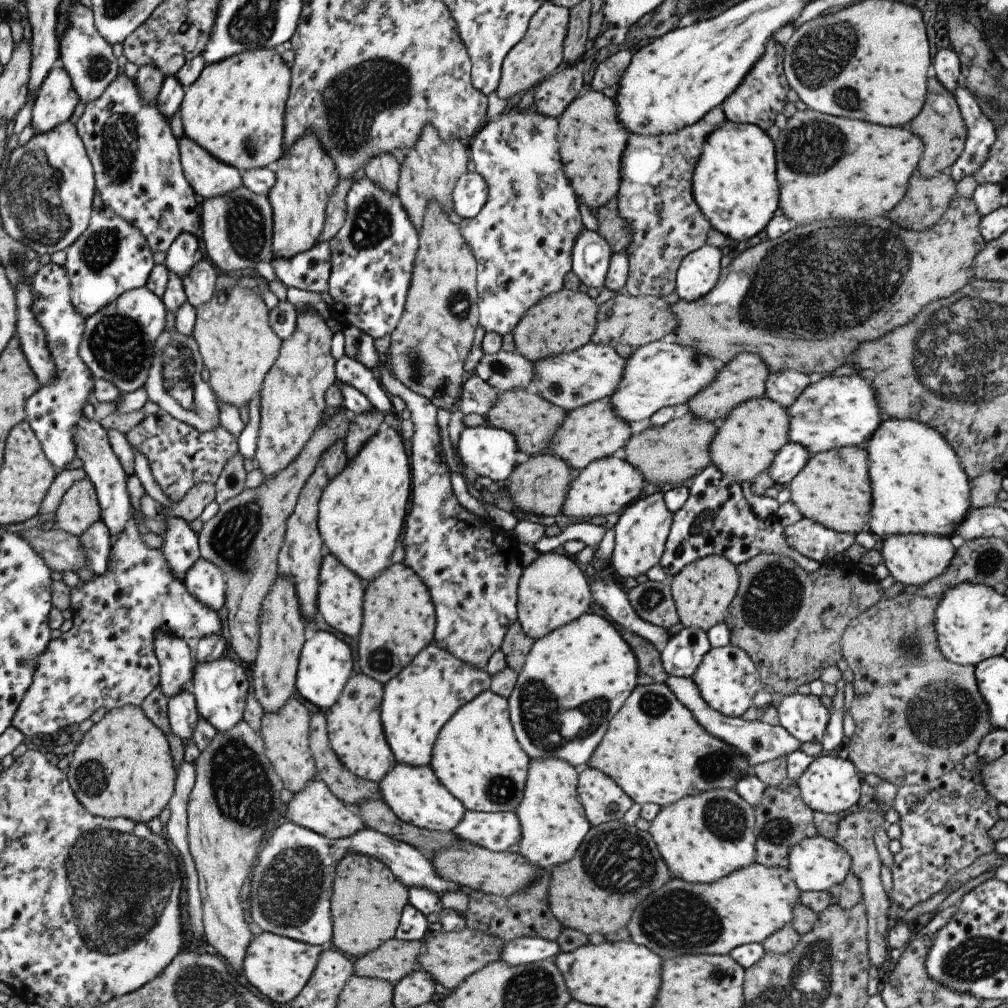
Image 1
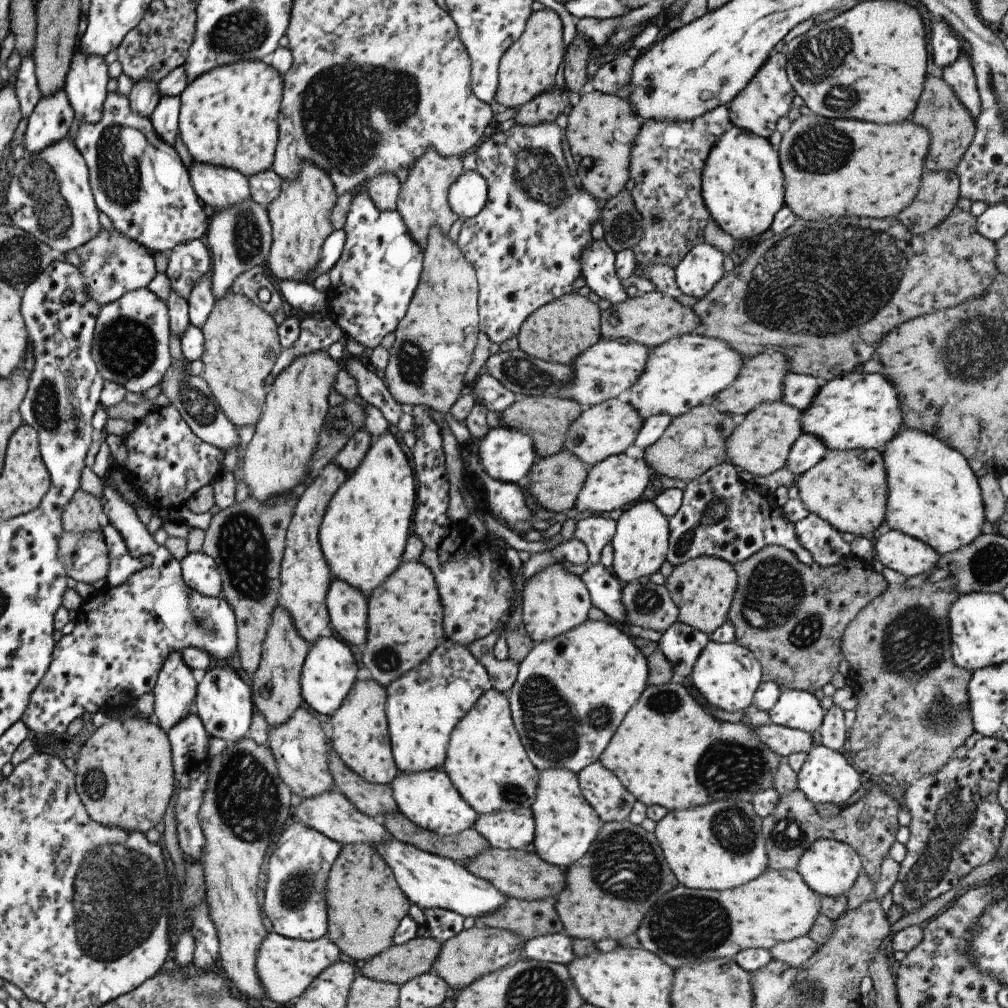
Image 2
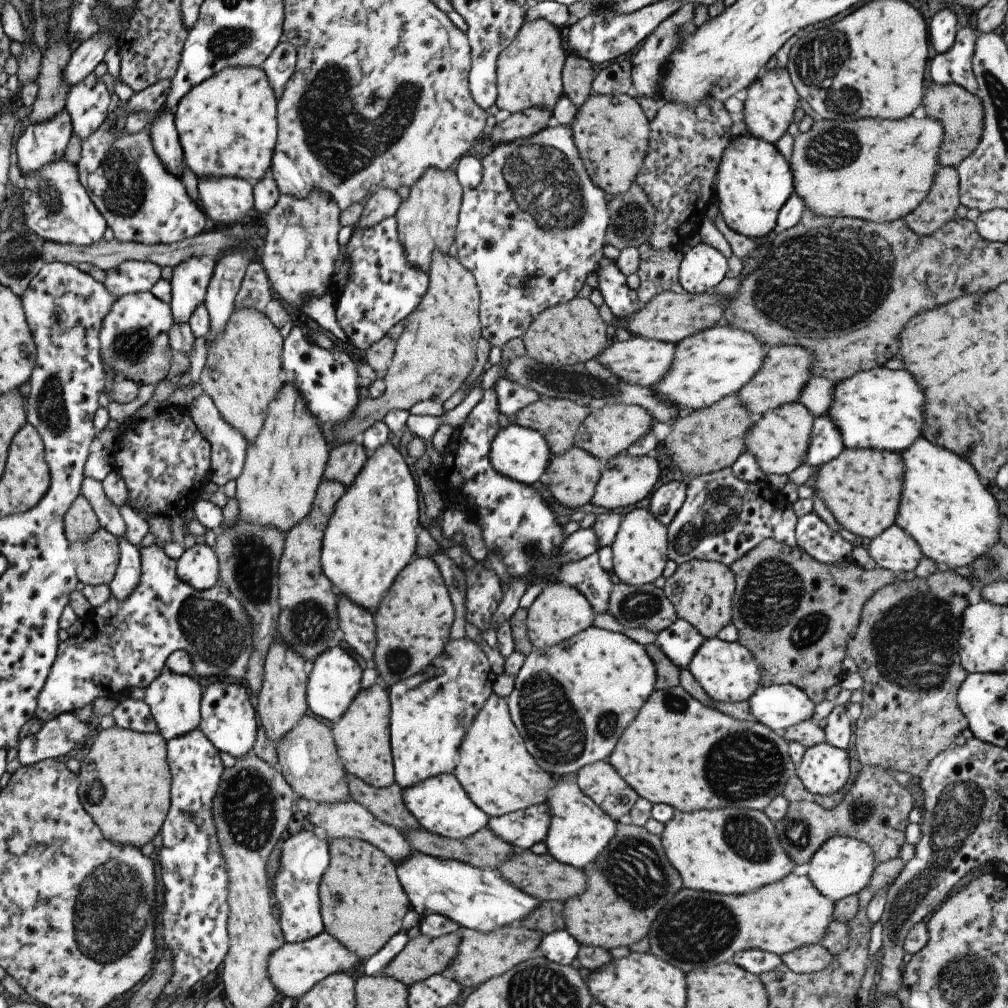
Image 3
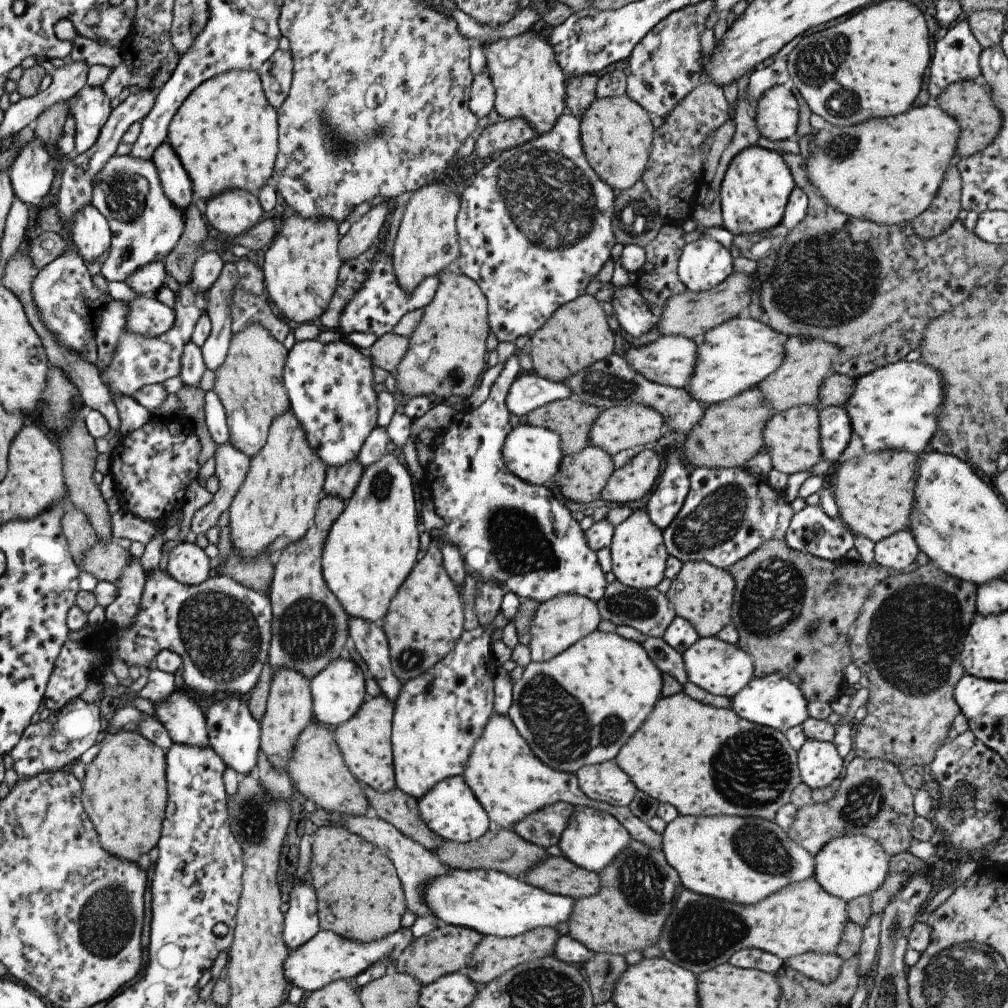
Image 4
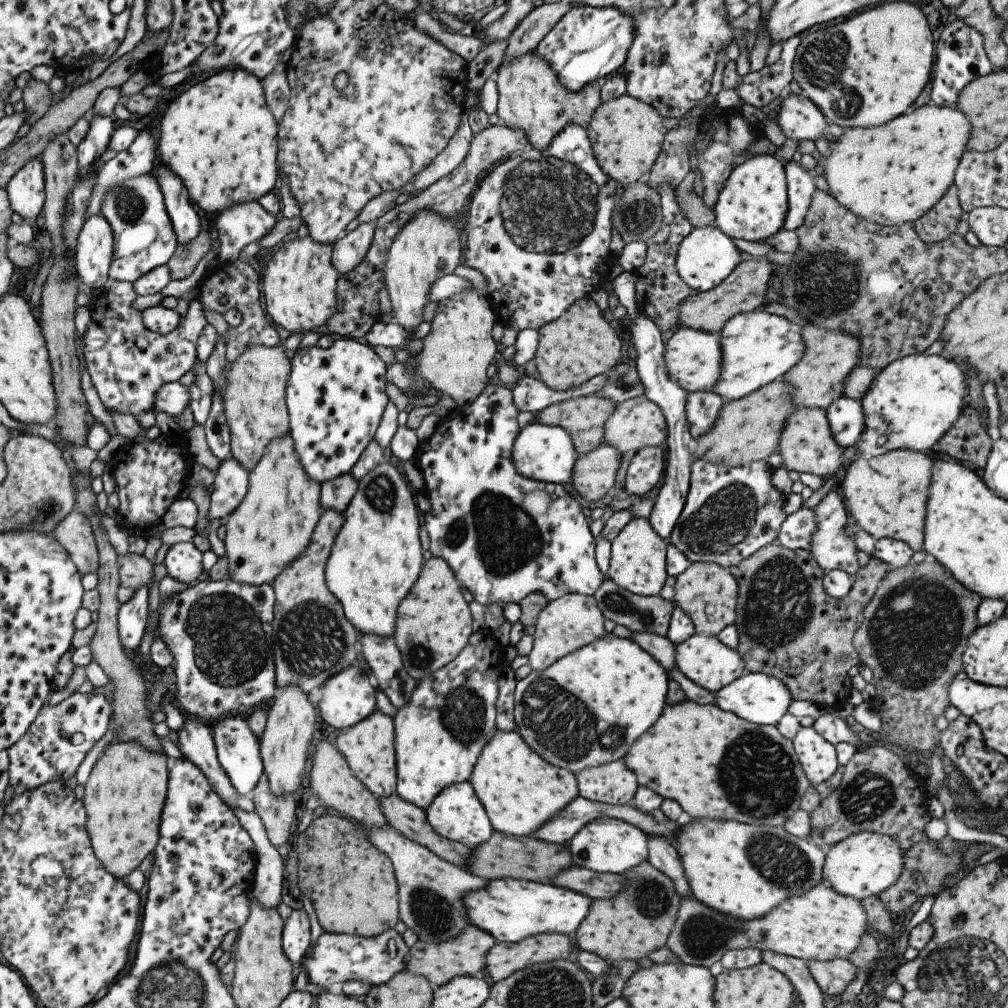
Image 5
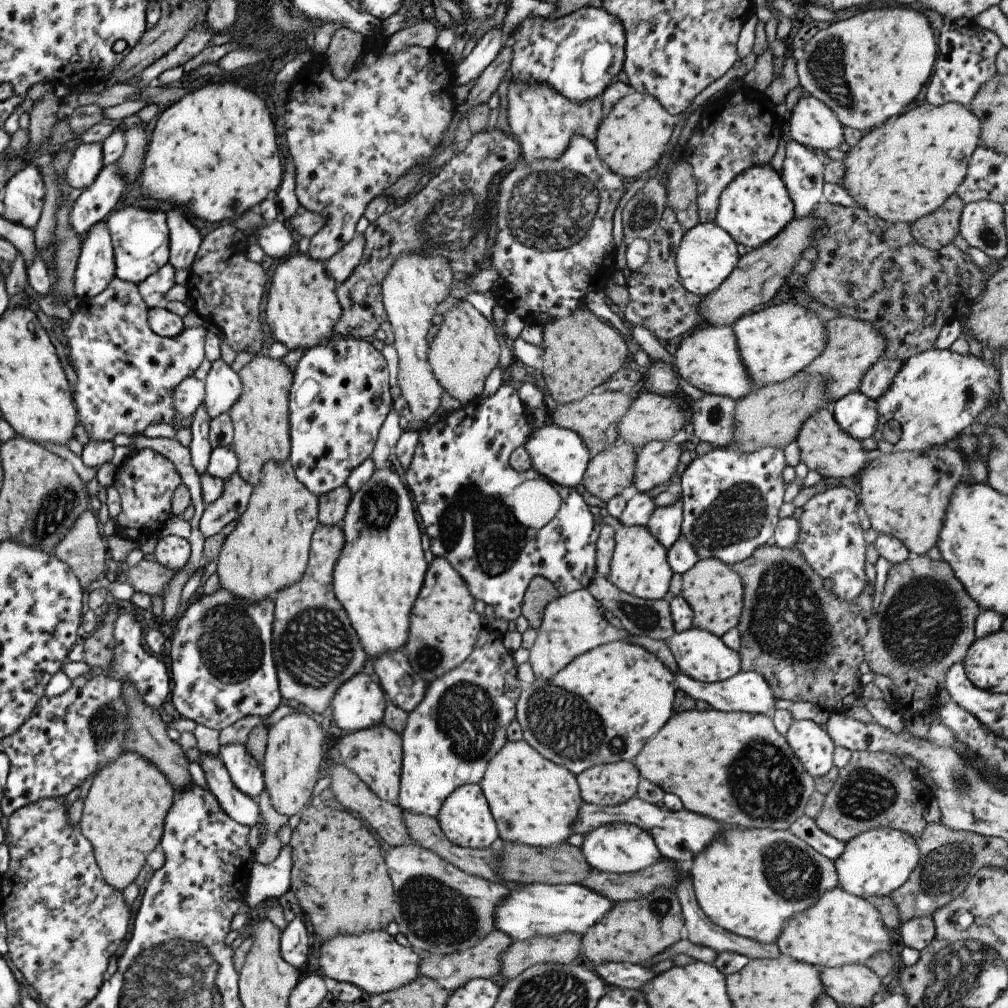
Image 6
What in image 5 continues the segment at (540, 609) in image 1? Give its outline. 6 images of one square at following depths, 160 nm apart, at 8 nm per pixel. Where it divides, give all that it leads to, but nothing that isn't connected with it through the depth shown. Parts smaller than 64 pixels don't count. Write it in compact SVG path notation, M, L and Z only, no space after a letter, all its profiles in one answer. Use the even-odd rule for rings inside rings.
M567 593L550 600L537 615L532 634L532 647L528 652L531 670L542 671L555 660L597 640L603 631L604 616L597 608L595 599L589 595Z

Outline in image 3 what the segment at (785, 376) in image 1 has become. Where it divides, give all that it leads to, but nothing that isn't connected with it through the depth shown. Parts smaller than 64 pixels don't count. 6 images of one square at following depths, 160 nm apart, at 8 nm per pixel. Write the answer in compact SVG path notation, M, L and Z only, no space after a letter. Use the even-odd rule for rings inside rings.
M811 374L804 382L800 398L797 398L796 402L800 402L814 417L825 415L825 411L831 404L834 386L835 384L825 377Z

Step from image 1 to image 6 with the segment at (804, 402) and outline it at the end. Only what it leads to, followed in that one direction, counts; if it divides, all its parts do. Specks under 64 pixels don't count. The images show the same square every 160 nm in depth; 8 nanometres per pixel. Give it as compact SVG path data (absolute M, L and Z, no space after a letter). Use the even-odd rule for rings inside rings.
M930 348L906 358L887 385L886 391L874 400L877 409L877 424L872 434L875 438L875 449L879 450L881 455L886 455L897 451L925 451L945 442L954 442L956 436L969 428L979 412L987 406L989 395L995 402L999 389L998 376L999 370L993 369L992 362L989 365L983 362L982 358L970 354L959 355L949 349Z

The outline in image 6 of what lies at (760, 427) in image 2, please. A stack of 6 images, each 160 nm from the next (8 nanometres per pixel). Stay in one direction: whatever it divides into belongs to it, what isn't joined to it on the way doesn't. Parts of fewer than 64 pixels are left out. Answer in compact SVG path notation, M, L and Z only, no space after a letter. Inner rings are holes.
M823 408L812 412L798 428L794 438L798 448L799 460L807 470L813 470L825 478L856 478L858 472L867 464L861 442L852 439L835 422L831 411Z

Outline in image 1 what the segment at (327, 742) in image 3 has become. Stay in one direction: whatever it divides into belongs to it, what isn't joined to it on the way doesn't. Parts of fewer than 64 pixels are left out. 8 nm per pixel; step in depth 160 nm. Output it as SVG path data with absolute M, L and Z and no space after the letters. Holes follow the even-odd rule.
M289 698L283 704L283 708L279 708L279 712L273 712L273 714L264 712L261 716L258 734L263 740L267 760L272 763L283 789L293 794L303 790L307 784L311 783L311 780L317 778L315 762L309 751L309 718L310 713L295 698Z

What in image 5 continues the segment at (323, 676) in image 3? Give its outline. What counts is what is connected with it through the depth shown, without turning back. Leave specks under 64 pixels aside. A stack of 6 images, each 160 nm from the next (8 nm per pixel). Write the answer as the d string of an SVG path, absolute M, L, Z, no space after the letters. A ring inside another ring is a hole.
M355 663L320 684L321 699L314 705L319 721L324 727L330 726L336 732L347 728L359 720L363 720L372 710L376 709L375 691L367 681L368 672L361 663Z

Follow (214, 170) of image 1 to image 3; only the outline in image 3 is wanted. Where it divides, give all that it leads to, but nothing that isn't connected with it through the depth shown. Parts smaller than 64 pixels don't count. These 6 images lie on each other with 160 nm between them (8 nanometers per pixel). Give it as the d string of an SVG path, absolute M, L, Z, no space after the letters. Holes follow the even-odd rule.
M201 177L196 184L197 204L215 223L216 227L232 226L237 221L251 218L253 213L252 184L249 181L233 177Z

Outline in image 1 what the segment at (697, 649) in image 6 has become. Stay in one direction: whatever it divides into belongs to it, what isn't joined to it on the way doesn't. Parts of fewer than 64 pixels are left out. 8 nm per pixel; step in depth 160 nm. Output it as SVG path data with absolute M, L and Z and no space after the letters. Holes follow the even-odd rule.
M733 644L710 648L690 678L697 686L704 704L727 717L742 717L743 712L751 707L753 694L762 685L754 662Z

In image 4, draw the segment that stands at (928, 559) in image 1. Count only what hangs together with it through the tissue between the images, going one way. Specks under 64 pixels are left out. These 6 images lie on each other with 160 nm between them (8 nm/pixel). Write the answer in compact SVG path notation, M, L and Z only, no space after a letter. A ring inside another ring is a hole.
M908 529L898 530L874 542L874 561L890 572L903 570L915 560L919 549Z

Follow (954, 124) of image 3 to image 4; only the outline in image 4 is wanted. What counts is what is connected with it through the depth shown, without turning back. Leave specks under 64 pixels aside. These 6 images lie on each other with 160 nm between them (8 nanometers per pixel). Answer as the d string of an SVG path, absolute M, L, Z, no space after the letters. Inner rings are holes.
M955 81L948 84L937 96L933 102L943 112L952 116L959 126L959 134L955 143L955 160L962 159L976 152L982 151L987 146L1001 124L1000 112L993 106L990 99L988 87L979 81Z

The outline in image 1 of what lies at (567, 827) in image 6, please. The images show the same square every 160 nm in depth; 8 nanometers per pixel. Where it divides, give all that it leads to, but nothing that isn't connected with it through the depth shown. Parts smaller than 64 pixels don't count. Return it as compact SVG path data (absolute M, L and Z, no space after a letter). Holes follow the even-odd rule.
M488 689L463 704L443 724L435 738L428 766L441 785L463 804L466 811L515 813L523 798L529 763L527 754L515 739L507 700Z

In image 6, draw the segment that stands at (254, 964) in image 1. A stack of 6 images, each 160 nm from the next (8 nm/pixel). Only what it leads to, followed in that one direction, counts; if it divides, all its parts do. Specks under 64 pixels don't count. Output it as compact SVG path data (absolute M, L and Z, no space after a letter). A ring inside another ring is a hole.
M385 930L358 935L343 934L325 939L320 944L319 952L317 971L323 978L352 984L369 995L399 988L419 975L418 960L421 954L415 954L411 948L399 945L394 936Z

